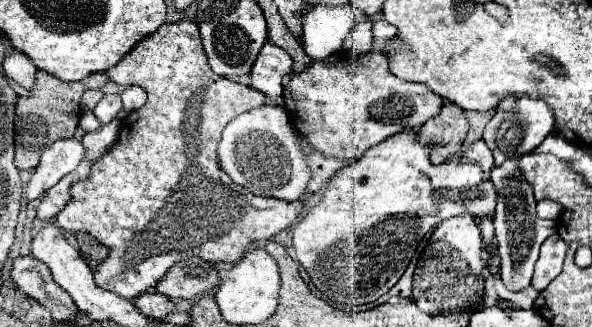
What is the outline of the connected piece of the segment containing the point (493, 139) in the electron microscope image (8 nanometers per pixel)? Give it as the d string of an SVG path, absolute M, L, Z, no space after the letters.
M504 99L500 107L496 107L496 115L484 129L484 141L494 153L494 165L502 165L504 161L516 161L522 155L532 153L546 137L552 133L554 115L540 99Z

